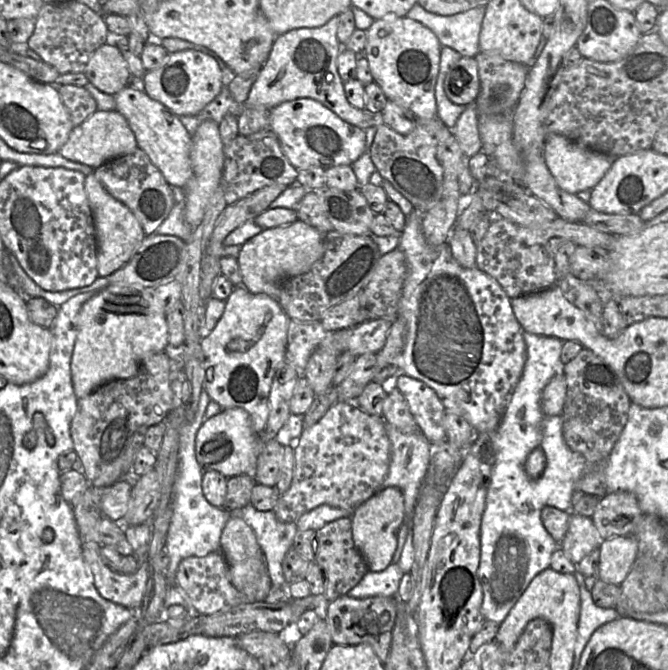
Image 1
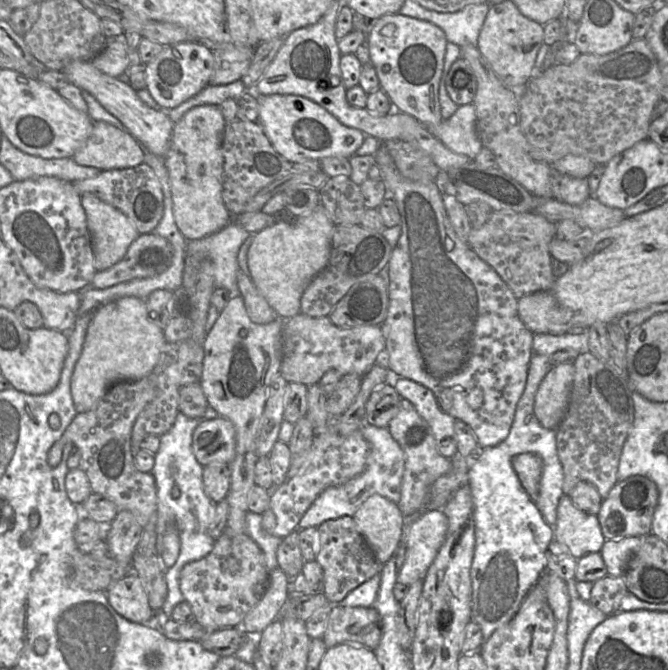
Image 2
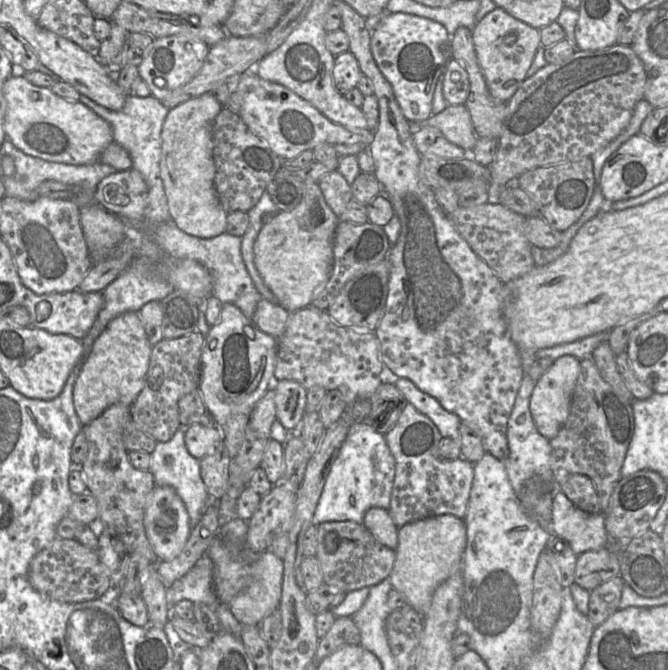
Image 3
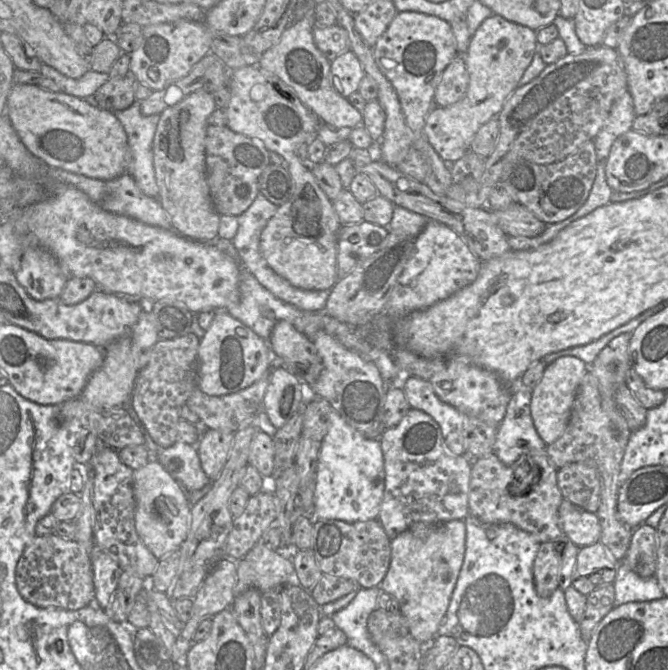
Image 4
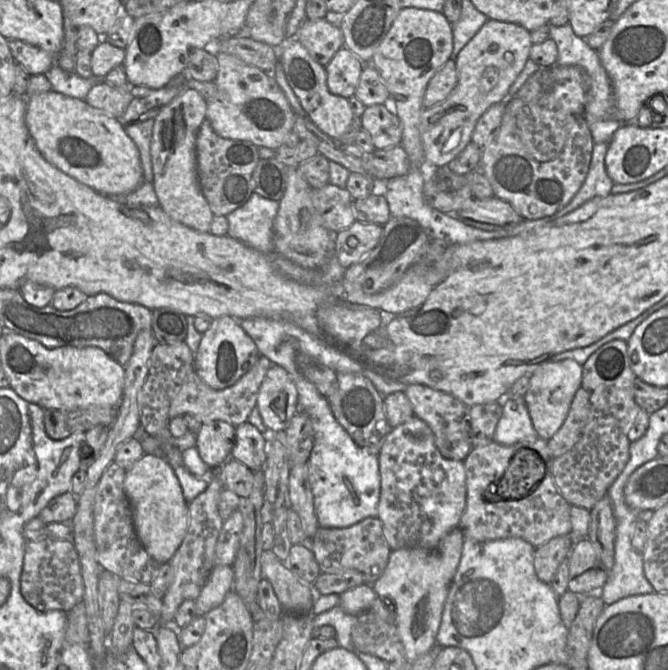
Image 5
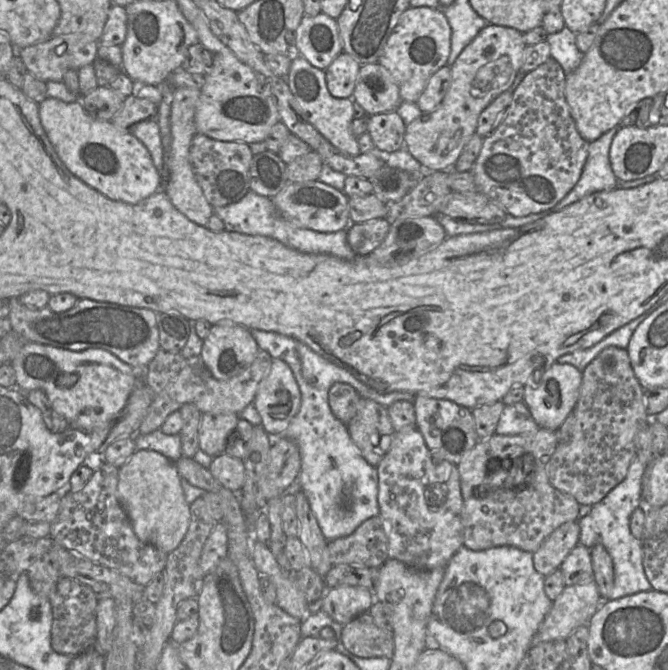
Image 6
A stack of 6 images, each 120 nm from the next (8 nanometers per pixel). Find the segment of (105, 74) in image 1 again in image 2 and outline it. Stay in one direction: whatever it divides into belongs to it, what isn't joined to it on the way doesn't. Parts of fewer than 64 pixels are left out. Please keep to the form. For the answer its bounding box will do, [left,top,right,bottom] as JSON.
[91,34,128,78]

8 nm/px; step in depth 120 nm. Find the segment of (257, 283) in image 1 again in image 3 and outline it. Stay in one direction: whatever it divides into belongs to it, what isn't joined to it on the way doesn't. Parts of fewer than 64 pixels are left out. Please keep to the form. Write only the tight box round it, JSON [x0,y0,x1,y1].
[253,183,339,312]

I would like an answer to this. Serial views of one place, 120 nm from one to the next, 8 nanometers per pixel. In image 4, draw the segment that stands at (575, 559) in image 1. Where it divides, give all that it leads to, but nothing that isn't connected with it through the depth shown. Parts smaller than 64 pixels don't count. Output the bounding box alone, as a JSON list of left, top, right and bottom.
[558,499,601,548]

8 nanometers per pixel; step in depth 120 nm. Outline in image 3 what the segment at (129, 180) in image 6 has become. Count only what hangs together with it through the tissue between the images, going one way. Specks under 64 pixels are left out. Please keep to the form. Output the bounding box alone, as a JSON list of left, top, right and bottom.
[3,75,114,165]

